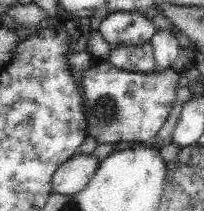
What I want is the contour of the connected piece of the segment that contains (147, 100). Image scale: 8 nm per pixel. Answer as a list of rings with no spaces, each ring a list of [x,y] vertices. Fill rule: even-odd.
[[[94,57],[93,66],[90,70],[85,72],[77,72],[80,75],[81,87],[83,87],[83,97],[84,97],[84,111],[87,112],[88,117],[88,134],[94,136],[96,141],[99,144],[107,144],[107,143],[118,143],[118,142],[146,142],[151,141],[157,131],[165,124],[167,117],[169,116],[171,110],[173,110],[173,106],[176,103],[175,100],[177,98],[177,90],[178,90],[178,80],[179,75],[177,73],[173,73],[173,70],[170,71],[159,71],[153,74],[145,74],[145,73],[136,73],[136,72],[127,72],[124,69],[117,68],[113,66],[109,61],[104,61],[99,58]]]

